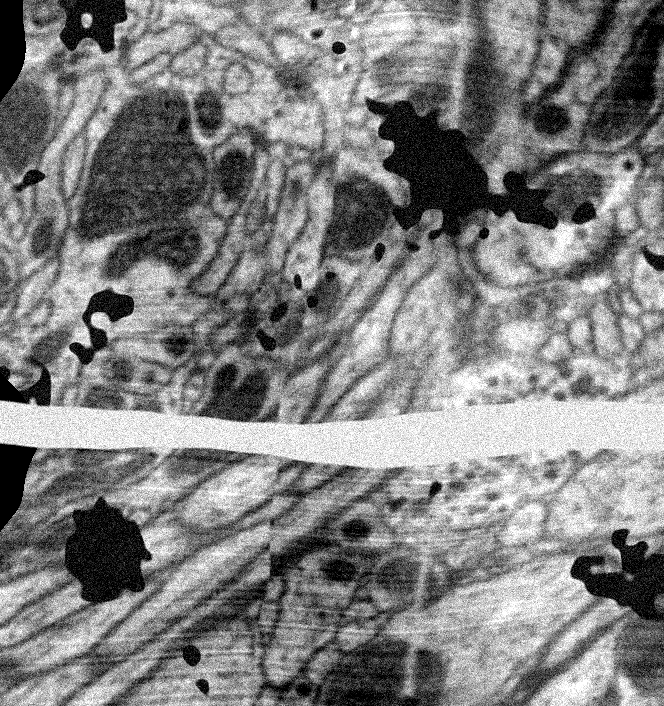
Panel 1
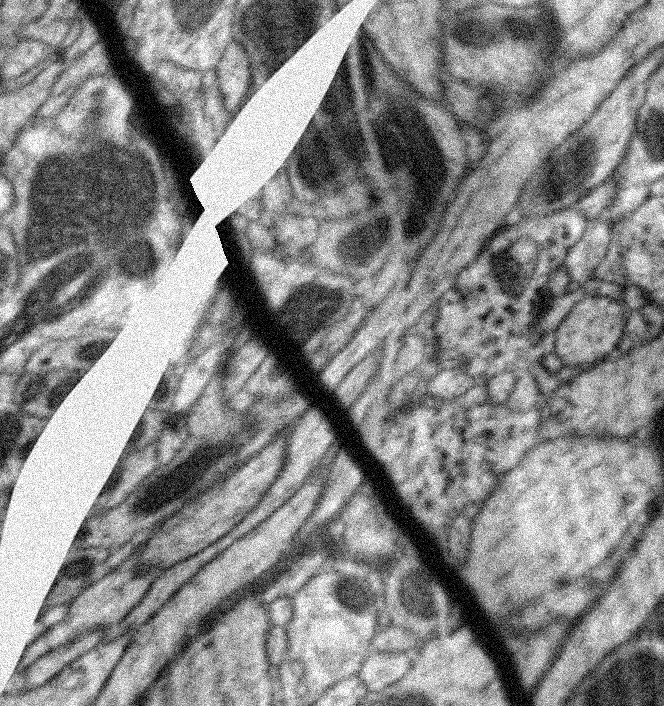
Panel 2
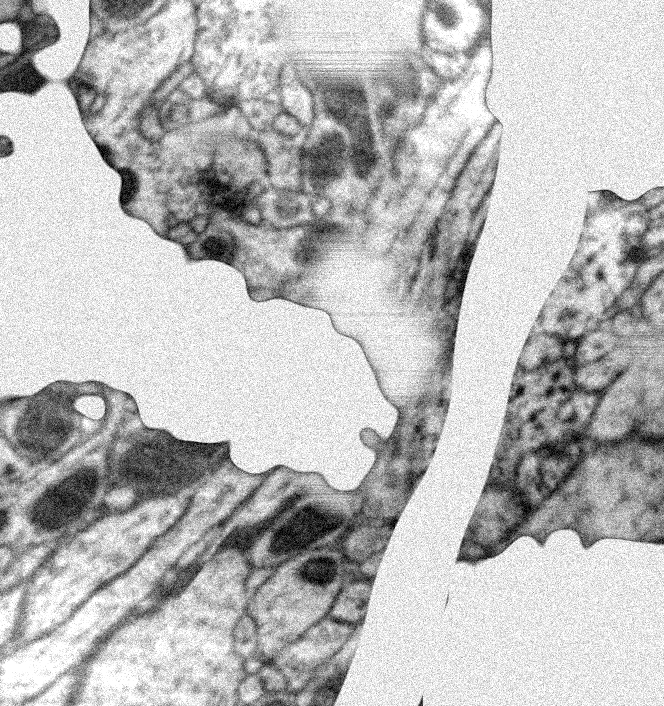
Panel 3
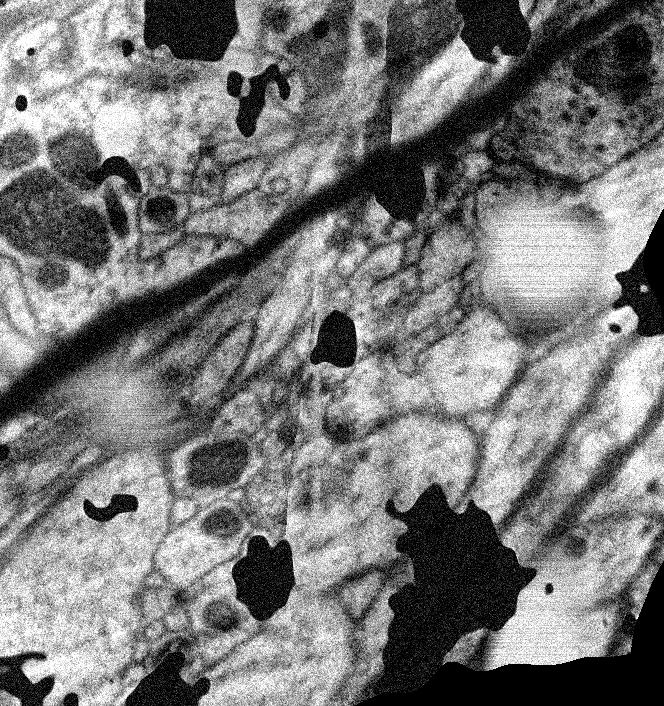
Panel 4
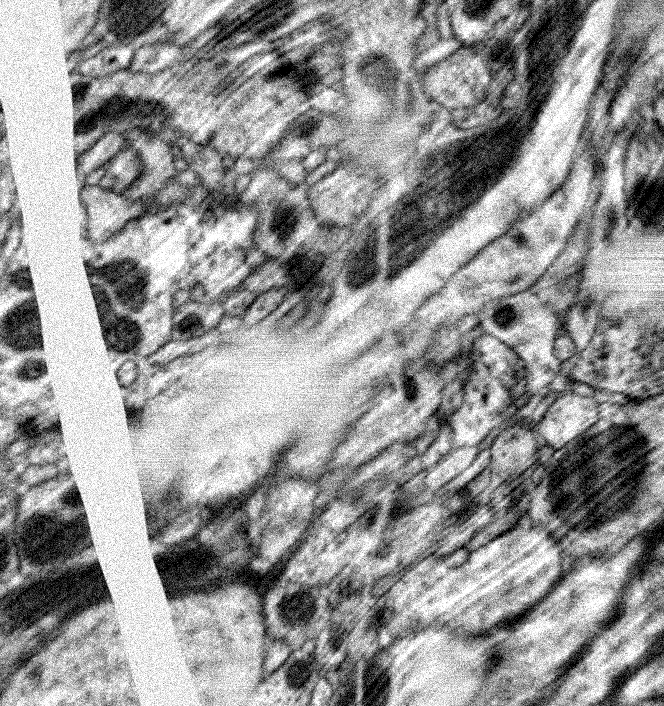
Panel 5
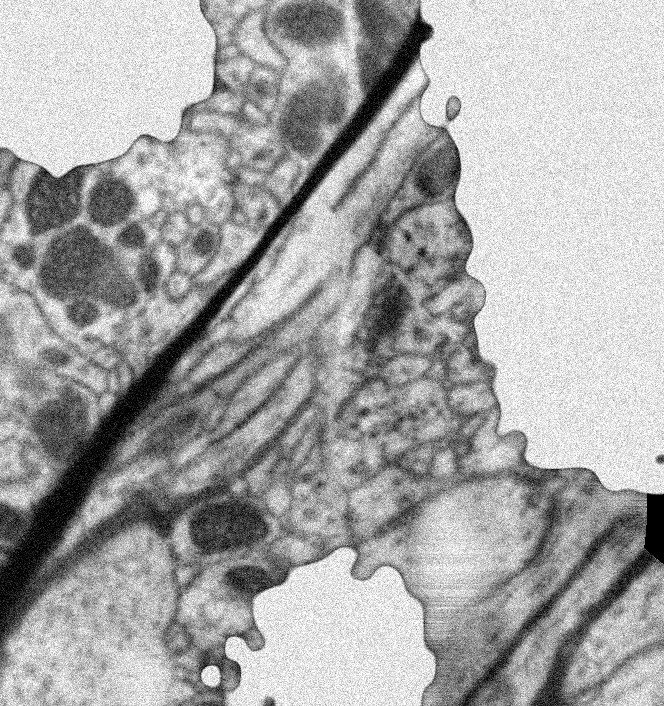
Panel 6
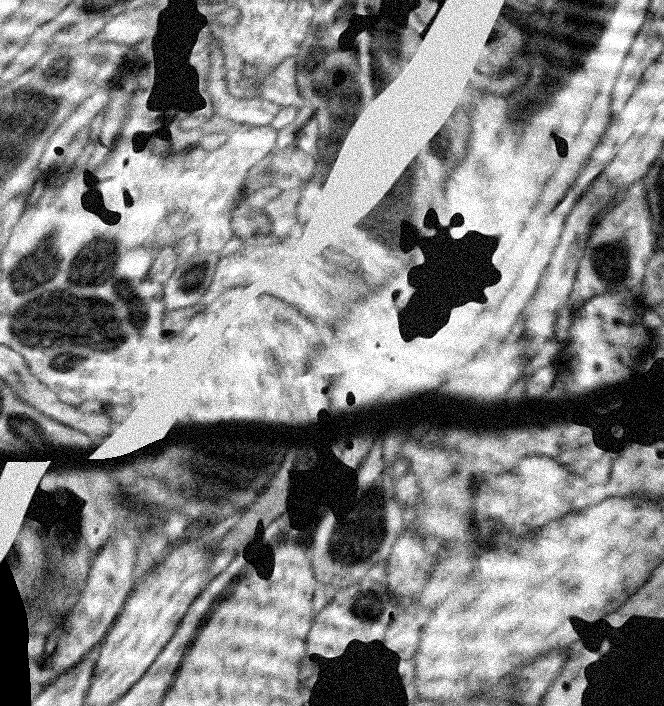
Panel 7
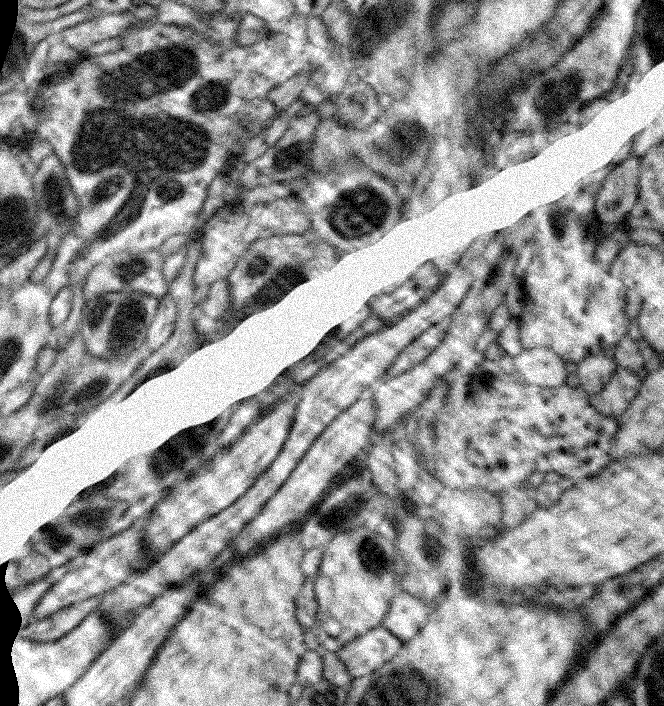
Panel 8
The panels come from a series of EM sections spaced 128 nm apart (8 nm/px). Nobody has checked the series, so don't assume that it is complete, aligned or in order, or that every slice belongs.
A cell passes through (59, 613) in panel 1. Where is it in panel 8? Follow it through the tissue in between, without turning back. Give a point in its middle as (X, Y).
(51, 629)

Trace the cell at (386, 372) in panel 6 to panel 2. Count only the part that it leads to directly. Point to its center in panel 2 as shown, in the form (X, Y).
(451, 385)

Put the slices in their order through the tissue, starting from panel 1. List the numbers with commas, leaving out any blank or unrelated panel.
1, 2, 8, 3, 6, 7, 4, 5

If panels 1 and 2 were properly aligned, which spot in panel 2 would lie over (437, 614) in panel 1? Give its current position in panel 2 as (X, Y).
(462, 648)

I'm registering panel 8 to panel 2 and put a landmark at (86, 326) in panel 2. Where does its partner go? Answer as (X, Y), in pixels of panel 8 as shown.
(130, 245)

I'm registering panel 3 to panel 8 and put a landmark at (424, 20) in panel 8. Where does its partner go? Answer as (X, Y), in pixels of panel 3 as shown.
(385, 148)

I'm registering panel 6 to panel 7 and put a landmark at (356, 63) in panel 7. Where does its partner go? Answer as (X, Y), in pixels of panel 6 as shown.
(341, 37)

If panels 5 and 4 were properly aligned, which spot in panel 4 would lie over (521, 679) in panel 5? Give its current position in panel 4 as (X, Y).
(482, 500)

